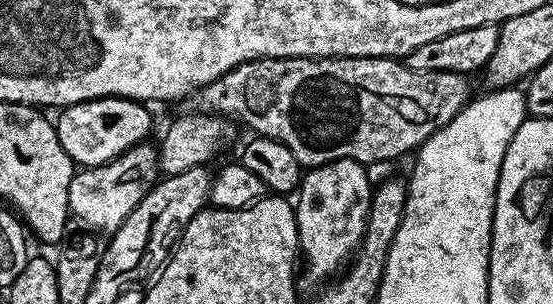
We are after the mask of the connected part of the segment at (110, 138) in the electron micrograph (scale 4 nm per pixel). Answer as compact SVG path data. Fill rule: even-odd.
M93 98L89 102L80 102L64 107L55 118L59 144L67 156L81 168L103 166L107 162L126 154L132 146L140 146L146 141L153 118L142 103L131 98Z

